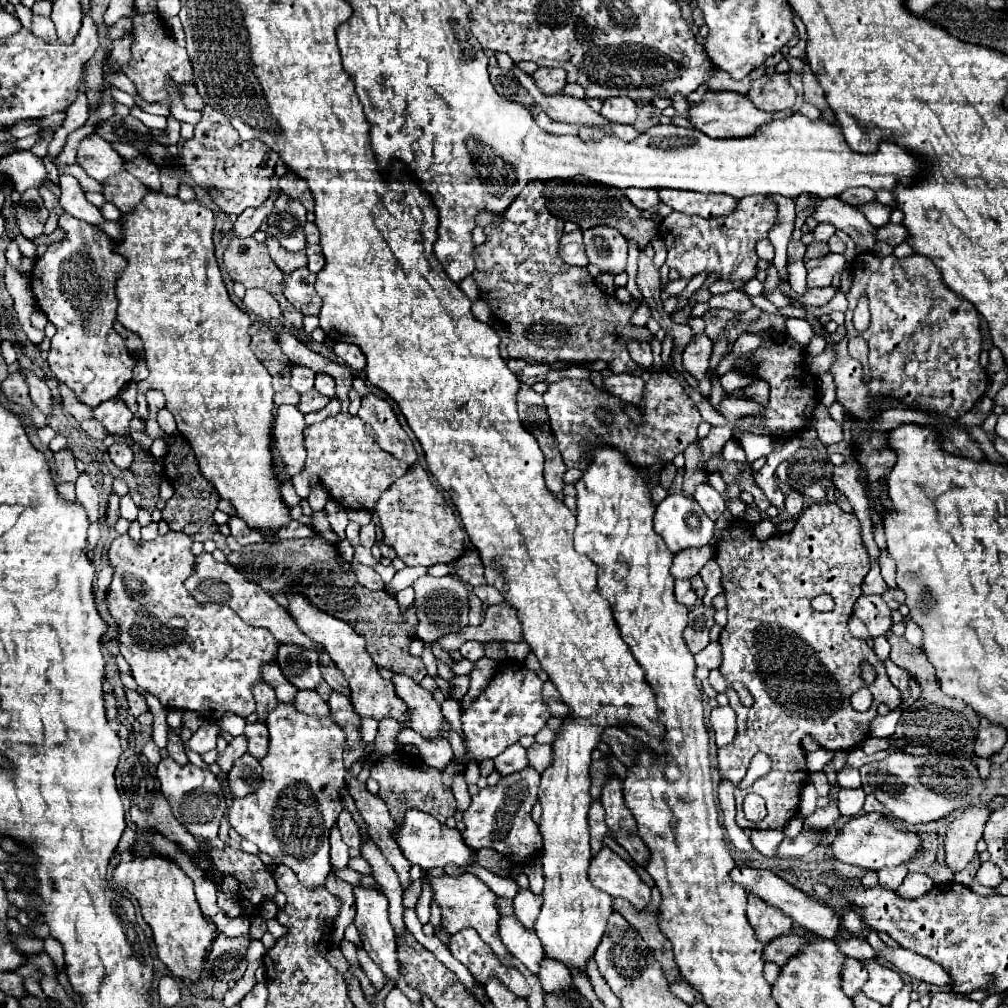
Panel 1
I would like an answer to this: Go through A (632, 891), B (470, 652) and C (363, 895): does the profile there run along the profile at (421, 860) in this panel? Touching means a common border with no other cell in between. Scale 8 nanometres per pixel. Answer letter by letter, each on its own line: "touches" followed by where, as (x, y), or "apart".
A: apart
B: apart
C: apart

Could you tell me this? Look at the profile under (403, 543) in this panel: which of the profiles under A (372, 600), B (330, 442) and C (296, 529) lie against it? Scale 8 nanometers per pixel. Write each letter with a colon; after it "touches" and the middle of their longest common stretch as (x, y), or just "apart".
A: apart
B: touches (388, 487)
C: apart

